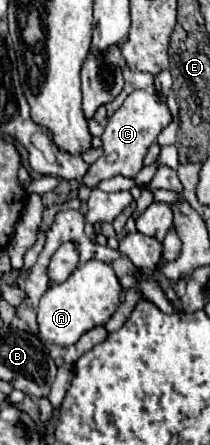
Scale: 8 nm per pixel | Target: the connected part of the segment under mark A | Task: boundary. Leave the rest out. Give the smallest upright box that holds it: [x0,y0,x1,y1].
[37,260,123,346]

